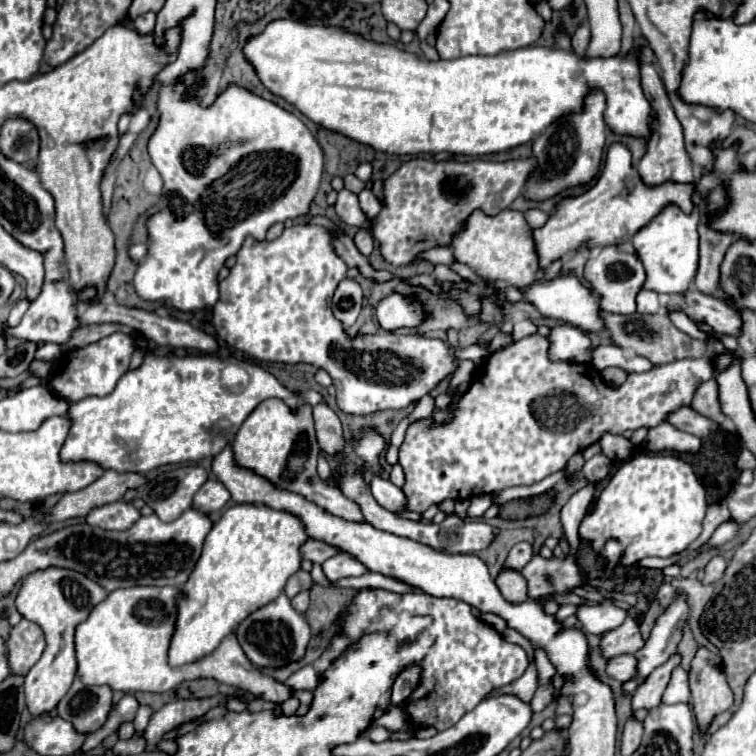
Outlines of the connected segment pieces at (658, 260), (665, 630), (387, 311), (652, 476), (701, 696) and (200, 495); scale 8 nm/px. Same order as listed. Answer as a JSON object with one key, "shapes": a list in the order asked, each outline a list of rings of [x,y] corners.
{"shapes":[[[[693,194],[693,212],[685,214],[679,206],[669,204],[665,206],[649,224],[645,224],[635,236],[633,246],[637,256],[641,258],[647,280],[645,290],[653,290],[657,294],[675,294],[685,292],[697,274],[699,264],[699,238],[697,238],[697,224],[701,218],[701,194]]],[[[679,594],[673,600],[673,604],[657,618],[647,644],[635,654],[639,660],[637,676],[623,684],[625,692],[635,692],[639,680],[647,678],[657,666],[661,666],[665,660],[669,660],[669,656],[675,654],[683,634],[685,620],[687,620],[687,602],[685,596]]],[[[389,294],[377,304],[377,318],[383,330],[395,330],[403,326],[419,326],[427,316],[417,300]]],[[[637,454],[625,460],[621,468],[613,474],[609,484],[603,488],[597,498],[595,510],[583,518],[579,526],[579,536],[581,540],[587,540],[597,554],[607,540],[619,540],[623,546],[623,554],[619,560],[621,566],[631,566],[647,556],[669,558],[677,552],[683,552],[701,534],[701,522],[705,517],[707,505],[706,491],[690,464],[674,455]]],[[[705,648],[697,650],[691,662],[689,686],[697,726],[699,732],[705,734],[713,718],[733,706],[733,692],[725,680],[725,674],[719,666],[719,658],[715,654]]],[[[207,480],[201,490],[197,492],[197,496],[193,498],[193,508],[209,514],[213,510],[221,510],[227,500],[229,500],[229,490],[225,488],[225,484],[221,484],[219,480]]]]}

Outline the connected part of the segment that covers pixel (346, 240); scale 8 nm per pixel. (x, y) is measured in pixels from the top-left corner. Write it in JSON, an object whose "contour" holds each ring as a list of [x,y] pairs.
{"contour":[[[329,230],[329,234],[331,234],[331,244],[333,244],[335,254],[341,256],[343,262],[345,262],[349,268],[357,268],[361,276],[365,276],[365,278],[369,278],[369,280],[373,280],[373,282],[387,282],[387,280],[393,278],[393,274],[387,272],[387,270],[375,270],[375,268],[369,264],[367,256],[363,256],[363,254],[357,250],[357,246],[353,244],[353,240],[351,240],[347,234],[335,234],[333,230]]]}

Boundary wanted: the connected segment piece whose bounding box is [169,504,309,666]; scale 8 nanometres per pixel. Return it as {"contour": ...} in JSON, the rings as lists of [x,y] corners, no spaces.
{"contour":[[[237,504],[231,506],[221,520],[213,526],[213,530],[207,534],[203,544],[201,560],[197,562],[197,568],[191,572],[187,584],[183,586],[185,596],[179,598],[179,616],[175,634],[169,648],[169,664],[171,666],[183,666],[193,660],[205,658],[209,652],[217,648],[217,644],[241,624],[251,612],[257,608],[269,604],[275,600],[281,590],[285,588],[285,582],[289,576],[293,576],[301,566],[301,546],[309,540],[305,526],[301,518],[293,516],[285,510],[275,510],[265,504]]]}

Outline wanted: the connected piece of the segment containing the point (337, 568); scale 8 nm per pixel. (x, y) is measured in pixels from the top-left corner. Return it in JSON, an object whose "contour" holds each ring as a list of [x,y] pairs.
{"contour":[[[343,552],[343,554],[337,554],[329,560],[325,560],[323,572],[329,580],[339,580],[345,576],[363,576],[367,572],[367,568],[355,556]]]}

